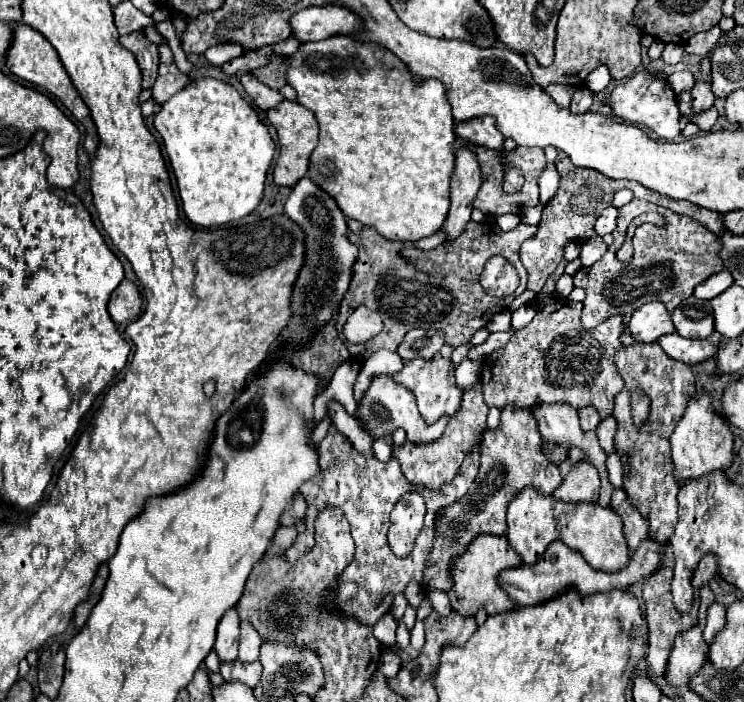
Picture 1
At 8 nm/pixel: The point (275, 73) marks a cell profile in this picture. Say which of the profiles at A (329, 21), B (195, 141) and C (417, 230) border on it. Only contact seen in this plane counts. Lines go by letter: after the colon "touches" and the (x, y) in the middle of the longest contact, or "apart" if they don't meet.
A: apart
B: apart
C: touches (286, 70)

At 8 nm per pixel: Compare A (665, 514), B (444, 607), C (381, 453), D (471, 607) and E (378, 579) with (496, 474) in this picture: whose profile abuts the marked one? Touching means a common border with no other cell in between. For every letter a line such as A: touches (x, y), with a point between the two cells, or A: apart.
A: apart
B: touches (437, 590)
C: apart
D: touches (465, 551)
E: touches (474, 478)

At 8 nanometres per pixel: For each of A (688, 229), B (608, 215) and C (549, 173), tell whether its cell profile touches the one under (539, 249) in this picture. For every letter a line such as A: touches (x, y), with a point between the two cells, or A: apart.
A: touches (677, 213)
B: touches (596, 220)
C: touches (558, 184)

